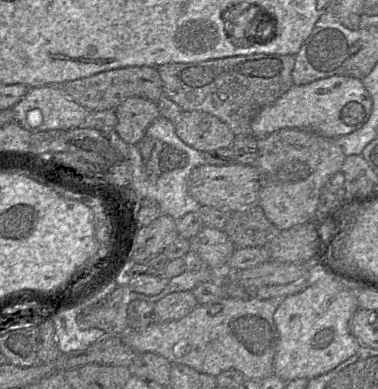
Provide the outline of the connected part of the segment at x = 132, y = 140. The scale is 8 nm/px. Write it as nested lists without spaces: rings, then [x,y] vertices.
[[[130,97],[115,108],[115,132],[129,145],[137,145],[150,124],[160,116],[157,102],[141,97]]]

